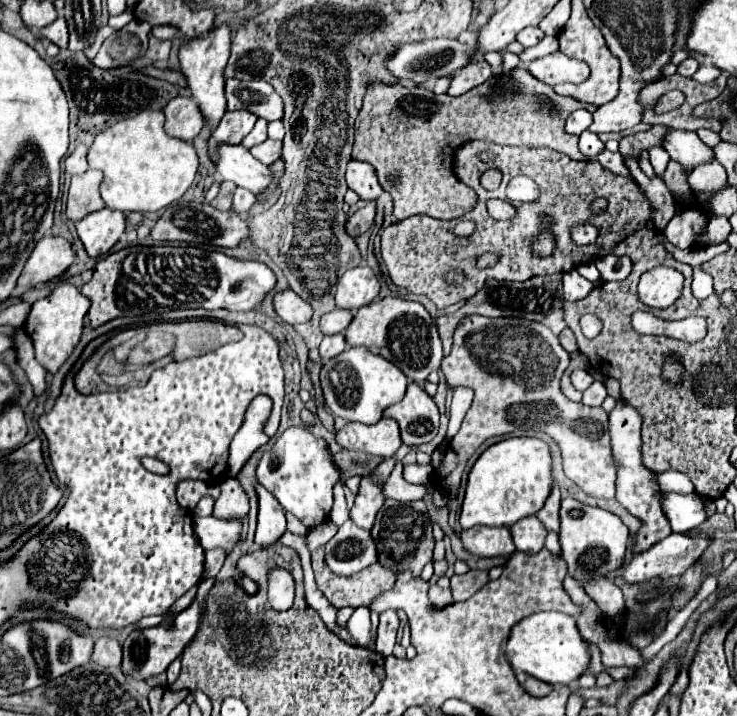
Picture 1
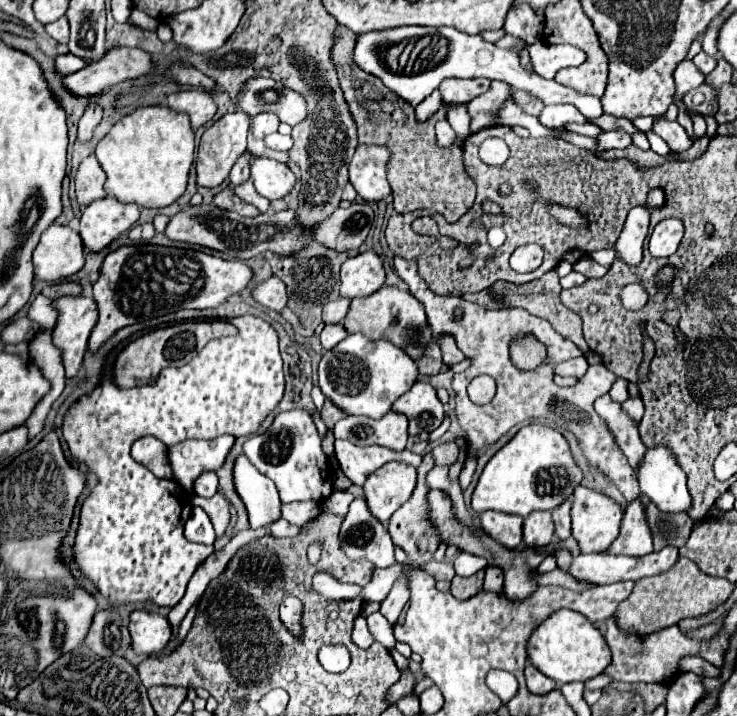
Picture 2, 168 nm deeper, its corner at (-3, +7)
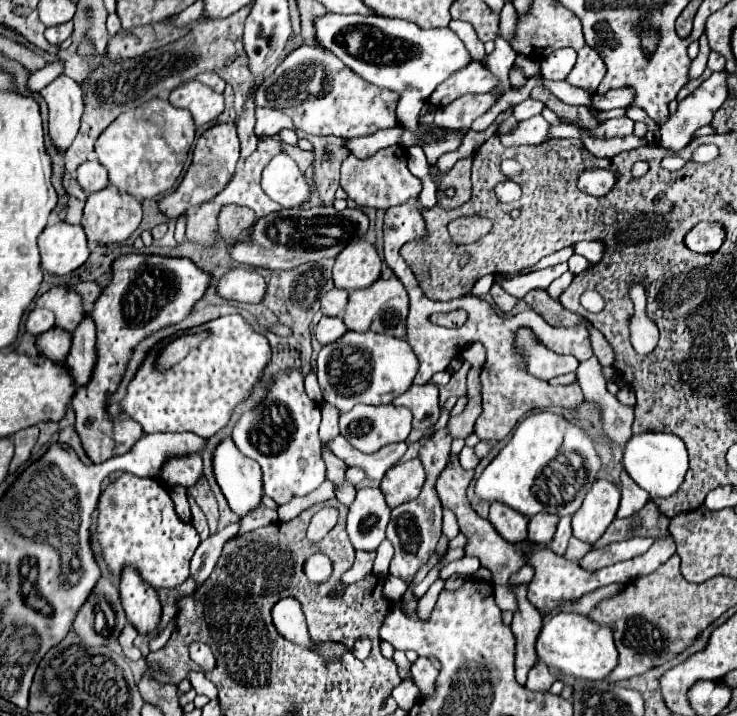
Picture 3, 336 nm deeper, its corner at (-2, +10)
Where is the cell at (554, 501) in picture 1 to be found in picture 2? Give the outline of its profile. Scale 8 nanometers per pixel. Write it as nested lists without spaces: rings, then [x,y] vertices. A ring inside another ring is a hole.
[[[563,502],[559,508],[555,508],[551,514],[553,514],[553,520],[555,520],[555,538],[557,540],[565,540],[571,536],[571,516],[569,516],[569,510],[571,510],[571,502]]]

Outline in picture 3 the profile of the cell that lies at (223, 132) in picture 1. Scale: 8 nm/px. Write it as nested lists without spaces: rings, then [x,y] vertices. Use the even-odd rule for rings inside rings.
[[[220,123],[220,125],[206,129],[196,141],[192,163],[190,163],[180,187],[172,195],[168,195],[160,201],[160,209],[168,217],[176,219],[182,213],[190,211],[192,207],[196,207],[204,201],[210,201],[232,179],[238,157],[240,157],[240,139],[238,139],[238,133],[236,133],[236,123]]]

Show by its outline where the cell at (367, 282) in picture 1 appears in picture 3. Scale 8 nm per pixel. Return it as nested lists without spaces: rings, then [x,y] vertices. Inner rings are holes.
[[[366,241],[350,243],[336,257],[332,271],[334,285],[350,293],[356,289],[366,289],[380,279],[380,269],[382,269],[382,261],[374,245]]]

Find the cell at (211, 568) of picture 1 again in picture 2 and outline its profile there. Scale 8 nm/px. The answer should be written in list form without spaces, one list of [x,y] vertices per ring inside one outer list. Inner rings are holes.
[[[221,492],[217,496],[211,496],[211,498],[195,496],[193,504],[205,510],[205,514],[209,516],[209,520],[211,520],[211,524],[215,528],[217,538],[221,538],[225,528],[227,528],[227,524],[229,524],[229,504],[227,504],[227,498]]]

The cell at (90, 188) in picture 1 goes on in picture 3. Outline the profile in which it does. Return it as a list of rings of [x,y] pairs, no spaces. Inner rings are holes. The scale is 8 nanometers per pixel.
[[[96,159],[84,161],[76,169],[76,179],[78,179],[78,185],[84,189],[86,195],[92,195],[92,193],[96,193],[96,191],[100,191],[100,189],[104,189],[108,185],[106,169],[100,167]]]

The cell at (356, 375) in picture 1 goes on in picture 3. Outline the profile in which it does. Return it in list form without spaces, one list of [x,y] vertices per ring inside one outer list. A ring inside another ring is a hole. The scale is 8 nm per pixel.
[[[346,331],[340,341],[322,347],[318,353],[318,383],[324,401],[338,411],[350,411],[358,403],[388,405],[394,397],[402,395],[418,373],[418,359],[408,341],[400,341],[380,333]]]

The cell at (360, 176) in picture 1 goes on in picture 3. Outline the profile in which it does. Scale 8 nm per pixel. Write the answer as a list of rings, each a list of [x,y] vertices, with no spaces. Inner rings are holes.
[[[392,145],[386,149],[380,149],[372,157],[358,159],[350,155],[342,163],[342,177],[340,185],[346,189],[348,197],[354,199],[360,207],[374,207],[374,209],[388,209],[400,203],[406,203],[412,197],[418,197],[422,191],[422,183],[418,177],[414,177],[406,163],[408,155],[402,145]]]

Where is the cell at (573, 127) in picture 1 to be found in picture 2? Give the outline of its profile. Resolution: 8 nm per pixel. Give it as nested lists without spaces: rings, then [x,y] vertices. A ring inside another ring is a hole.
[[[569,104],[545,106],[537,118],[541,118],[541,124],[547,124],[549,128],[563,128],[565,122],[579,122],[579,124],[587,122],[585,116],[581,116],[581,112]]]

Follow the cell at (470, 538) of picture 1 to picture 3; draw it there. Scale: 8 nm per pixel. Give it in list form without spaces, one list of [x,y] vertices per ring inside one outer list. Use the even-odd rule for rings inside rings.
[[[492,503],[488,521],[494,525],[494,529],[510,543],[520,543],[526,539],[526,527],[528,517],[510,509],[504,503]]]

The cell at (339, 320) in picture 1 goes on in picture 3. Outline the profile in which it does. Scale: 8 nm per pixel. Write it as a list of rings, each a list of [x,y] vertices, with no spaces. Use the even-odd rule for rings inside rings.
[[[332,289],[320,299],[320,311],[330,317],[340,317],[346,307],[346,301],[348,301],[348,291]]]

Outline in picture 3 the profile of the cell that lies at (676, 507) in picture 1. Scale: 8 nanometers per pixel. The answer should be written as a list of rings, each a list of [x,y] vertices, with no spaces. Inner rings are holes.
[[[642,433],[632,435],[624,449],[622,465],[626,473],[650,493],[650,497],[670,497],[678,491],[688,471],[688,453],[680,437],[670,433]]]

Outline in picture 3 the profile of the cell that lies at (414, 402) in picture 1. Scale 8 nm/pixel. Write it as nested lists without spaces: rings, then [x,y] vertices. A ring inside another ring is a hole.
[[[430,381],[424,385],[412,385],[406,393],[396,397],[392,405],[408,407],[414,415],[412,427],[426,431],[430,429],[438,417],[440,417],[440,405],[438,405],[438,387]]]

